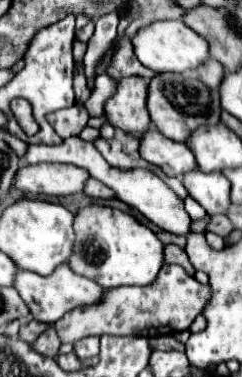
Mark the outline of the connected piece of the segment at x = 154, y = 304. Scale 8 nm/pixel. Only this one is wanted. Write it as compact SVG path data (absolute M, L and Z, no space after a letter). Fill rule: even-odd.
M163 265L157 279L145 287L113 287L107 289L97 305L83 305L67 311L57 323L61 343L75 343L89 335L139 335L159 337L189 329L193 319L201 313L211 289L189 277L177 265Z

